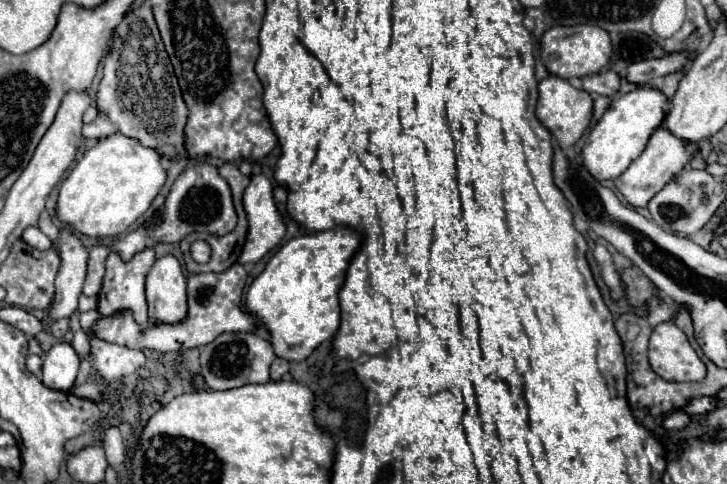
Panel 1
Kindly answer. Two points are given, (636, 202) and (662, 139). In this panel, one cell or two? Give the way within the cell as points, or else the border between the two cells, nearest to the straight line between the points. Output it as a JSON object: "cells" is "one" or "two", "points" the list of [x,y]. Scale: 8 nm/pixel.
{"cells":"one","points":[[648,193],[665,160]]}

